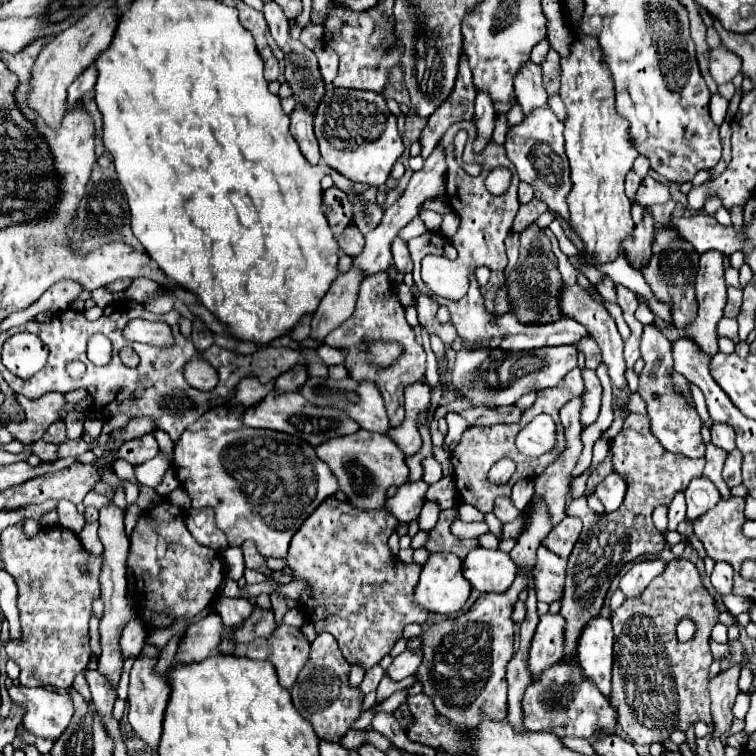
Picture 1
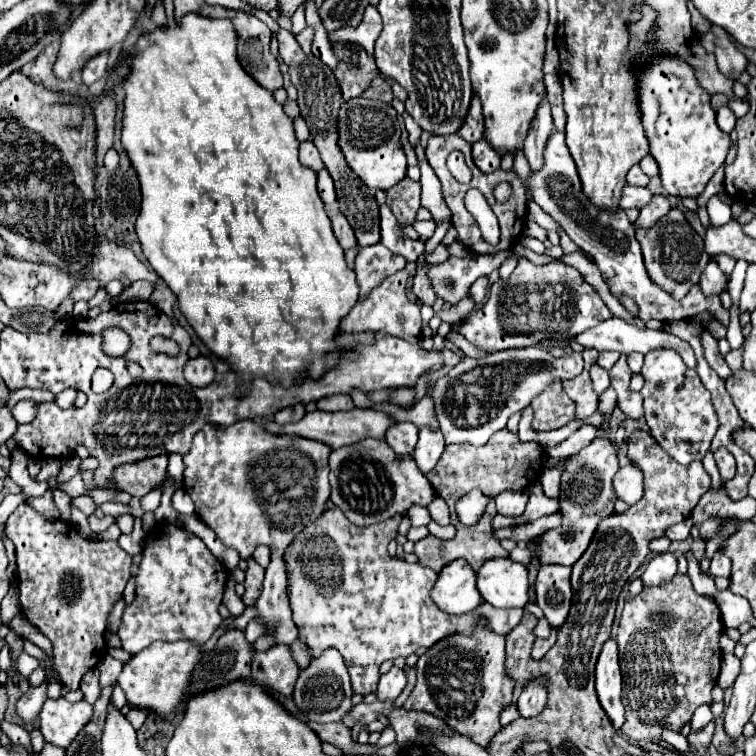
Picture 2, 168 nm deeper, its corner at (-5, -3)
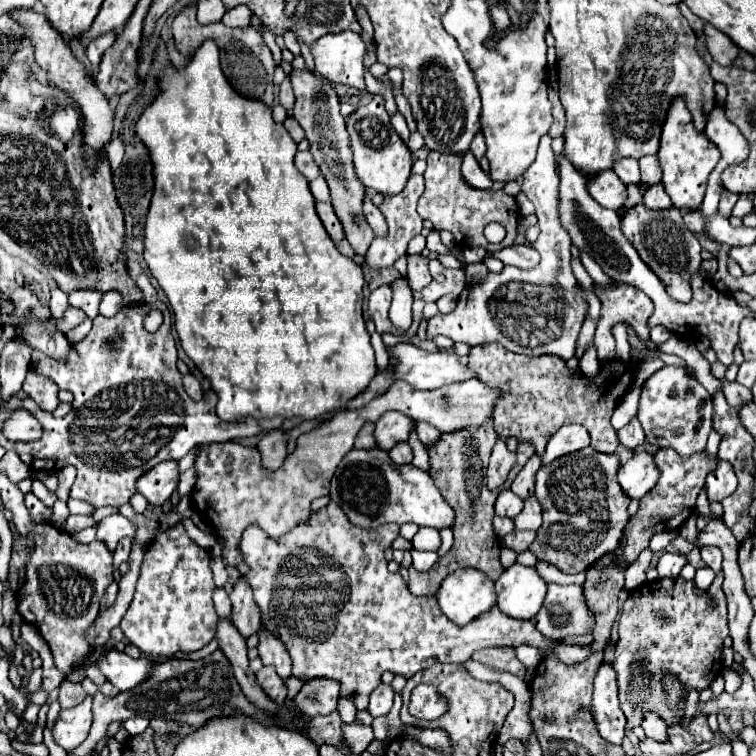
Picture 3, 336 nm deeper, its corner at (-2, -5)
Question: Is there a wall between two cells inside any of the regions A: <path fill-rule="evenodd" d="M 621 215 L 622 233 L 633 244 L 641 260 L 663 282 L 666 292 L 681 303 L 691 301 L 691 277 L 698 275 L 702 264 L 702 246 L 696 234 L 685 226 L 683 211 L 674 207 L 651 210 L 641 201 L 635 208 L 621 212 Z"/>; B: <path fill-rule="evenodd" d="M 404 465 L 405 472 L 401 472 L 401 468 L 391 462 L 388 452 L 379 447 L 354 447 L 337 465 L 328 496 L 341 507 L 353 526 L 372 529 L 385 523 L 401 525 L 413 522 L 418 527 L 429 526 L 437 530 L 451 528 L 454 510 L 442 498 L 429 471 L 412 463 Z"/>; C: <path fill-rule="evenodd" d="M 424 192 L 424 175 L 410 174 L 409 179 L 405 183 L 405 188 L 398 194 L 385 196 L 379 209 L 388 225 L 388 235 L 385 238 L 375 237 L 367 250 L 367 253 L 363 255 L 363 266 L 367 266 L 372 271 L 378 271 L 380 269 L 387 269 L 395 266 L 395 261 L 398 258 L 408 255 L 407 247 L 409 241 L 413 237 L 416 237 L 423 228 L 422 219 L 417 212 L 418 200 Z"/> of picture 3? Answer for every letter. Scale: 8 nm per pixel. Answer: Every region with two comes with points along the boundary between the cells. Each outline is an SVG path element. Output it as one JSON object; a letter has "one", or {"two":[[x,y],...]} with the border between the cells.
{"A":"one","B":"one","C":"one"}

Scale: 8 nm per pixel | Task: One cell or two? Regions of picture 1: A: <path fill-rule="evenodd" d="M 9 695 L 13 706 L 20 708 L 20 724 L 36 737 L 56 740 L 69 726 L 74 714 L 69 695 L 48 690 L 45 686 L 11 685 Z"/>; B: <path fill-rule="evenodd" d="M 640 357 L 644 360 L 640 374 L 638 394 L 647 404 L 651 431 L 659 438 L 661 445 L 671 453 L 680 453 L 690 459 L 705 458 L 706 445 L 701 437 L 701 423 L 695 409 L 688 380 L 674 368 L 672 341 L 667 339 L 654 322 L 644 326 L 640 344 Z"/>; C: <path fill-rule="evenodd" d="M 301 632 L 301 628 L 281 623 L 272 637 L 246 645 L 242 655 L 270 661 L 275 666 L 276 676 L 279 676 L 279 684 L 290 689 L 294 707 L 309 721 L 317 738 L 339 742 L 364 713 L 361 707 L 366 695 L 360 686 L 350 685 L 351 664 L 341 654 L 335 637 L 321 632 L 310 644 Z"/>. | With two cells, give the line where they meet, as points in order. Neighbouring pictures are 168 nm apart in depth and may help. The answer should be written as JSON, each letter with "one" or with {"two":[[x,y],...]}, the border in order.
{"A":"one","B":"one","C":{"two":[[311,644],[308,658],[298,672],[290,690]]}}

